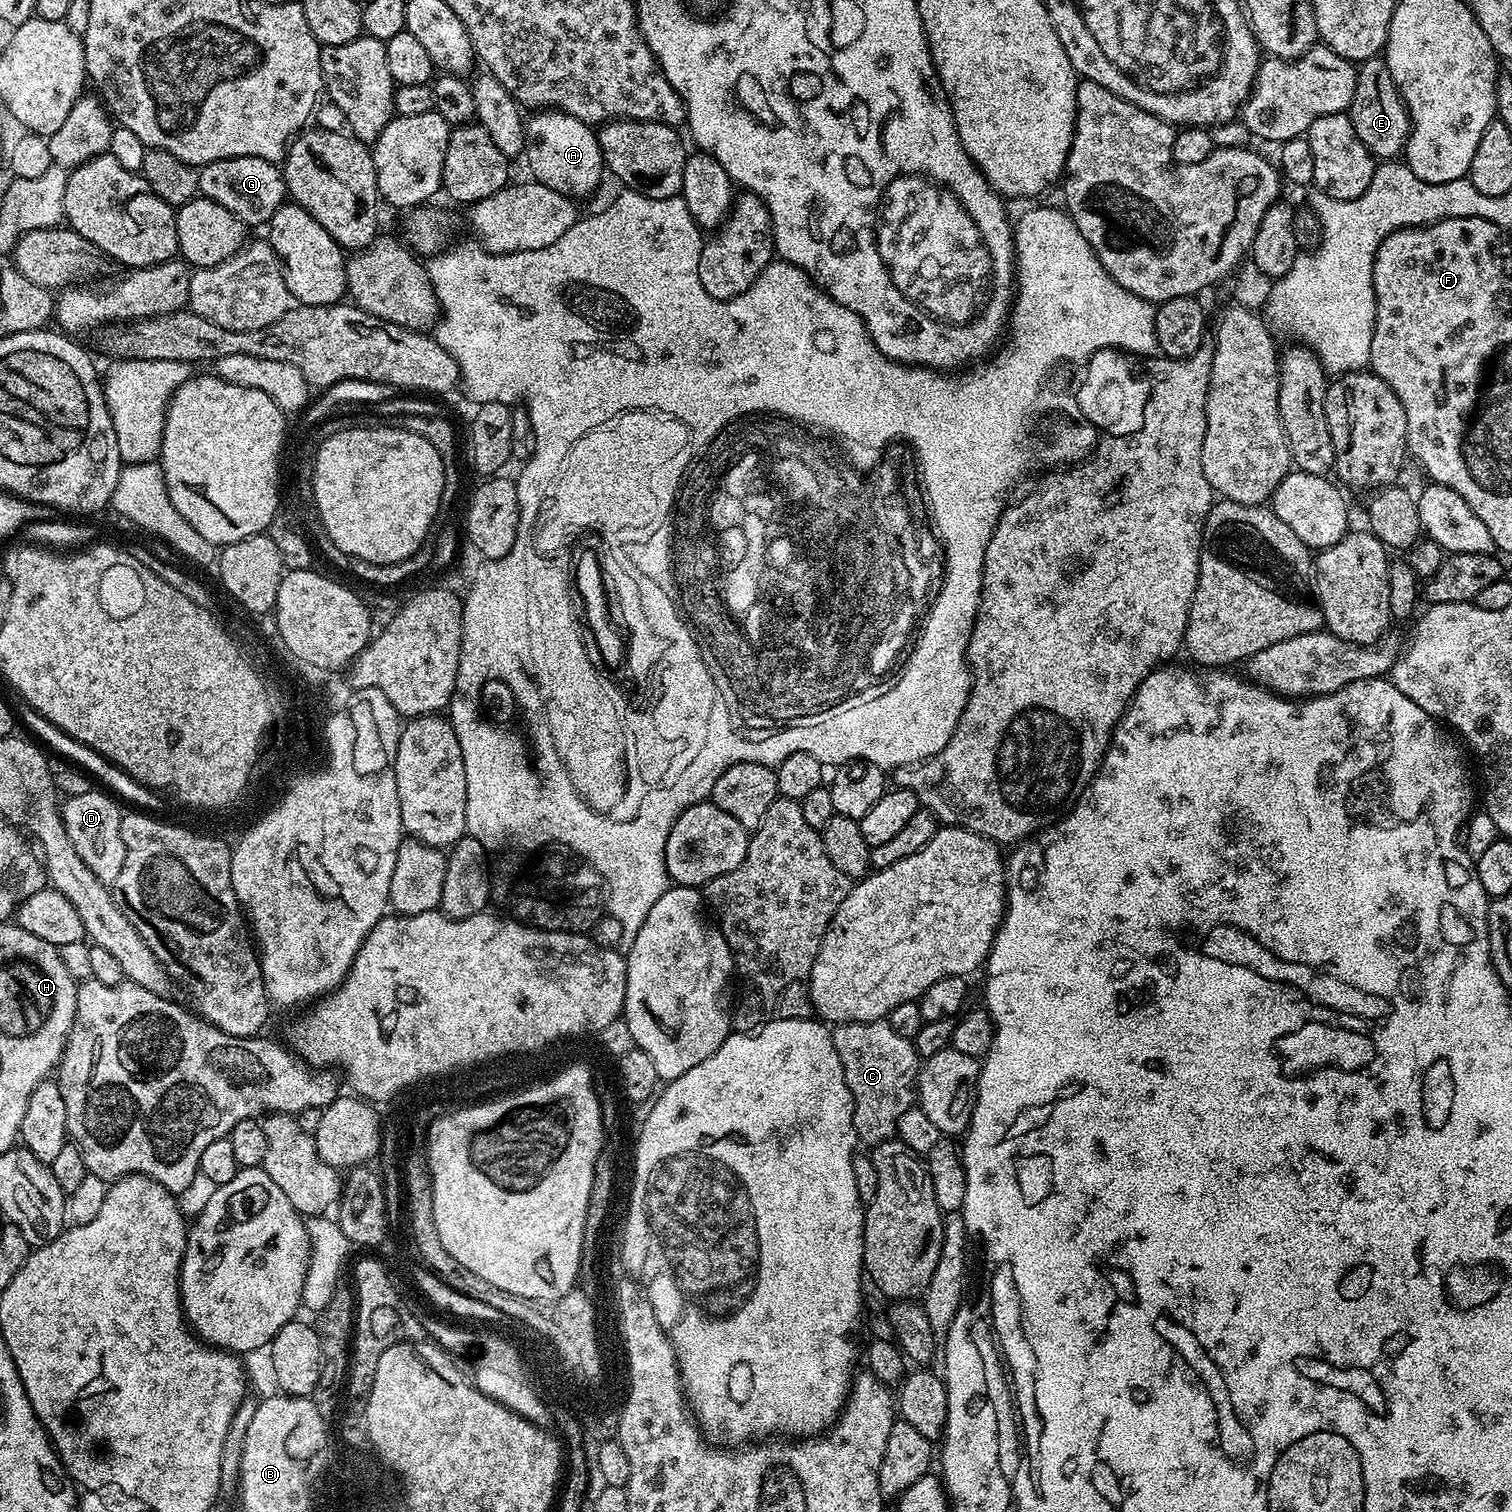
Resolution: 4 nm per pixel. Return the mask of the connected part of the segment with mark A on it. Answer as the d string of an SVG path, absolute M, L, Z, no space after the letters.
M536 110L527 117L524 133L528 168L532 171L531 179L535 181L535 183L550 186L550 190L558 190L564 196L581 198L580 196L590 195L596 188L596 180L600 180L603 176L606 176L604 155L598 146L593 125L583 124L581 120L565 112Z

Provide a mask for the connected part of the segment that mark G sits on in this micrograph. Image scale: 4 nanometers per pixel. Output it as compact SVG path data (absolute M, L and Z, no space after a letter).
M222 158L203 165L199 174L199 195L218 202L218 206L226 206L226 210L230 210L230 214L237 216L246 226L267 225L272 215L286 203L288 187L284 185L281 165L266 158Z

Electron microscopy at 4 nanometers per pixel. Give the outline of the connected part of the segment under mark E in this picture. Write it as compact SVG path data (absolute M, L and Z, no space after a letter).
M1383 55L1372 56L1357 67L1354 98L1346 114L1354 126L1354 134L1362 138L1366 150L1370 150L1373 157L1388 162L1403 153L1408 145L1408 135L1412 133L1412 119L1408 117L1408 108Z

